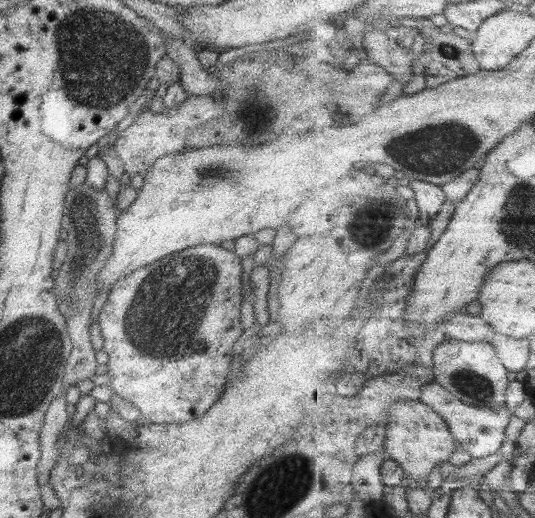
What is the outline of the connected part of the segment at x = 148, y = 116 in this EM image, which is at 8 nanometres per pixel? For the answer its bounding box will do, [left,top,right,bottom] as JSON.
[115,95,224,176]

